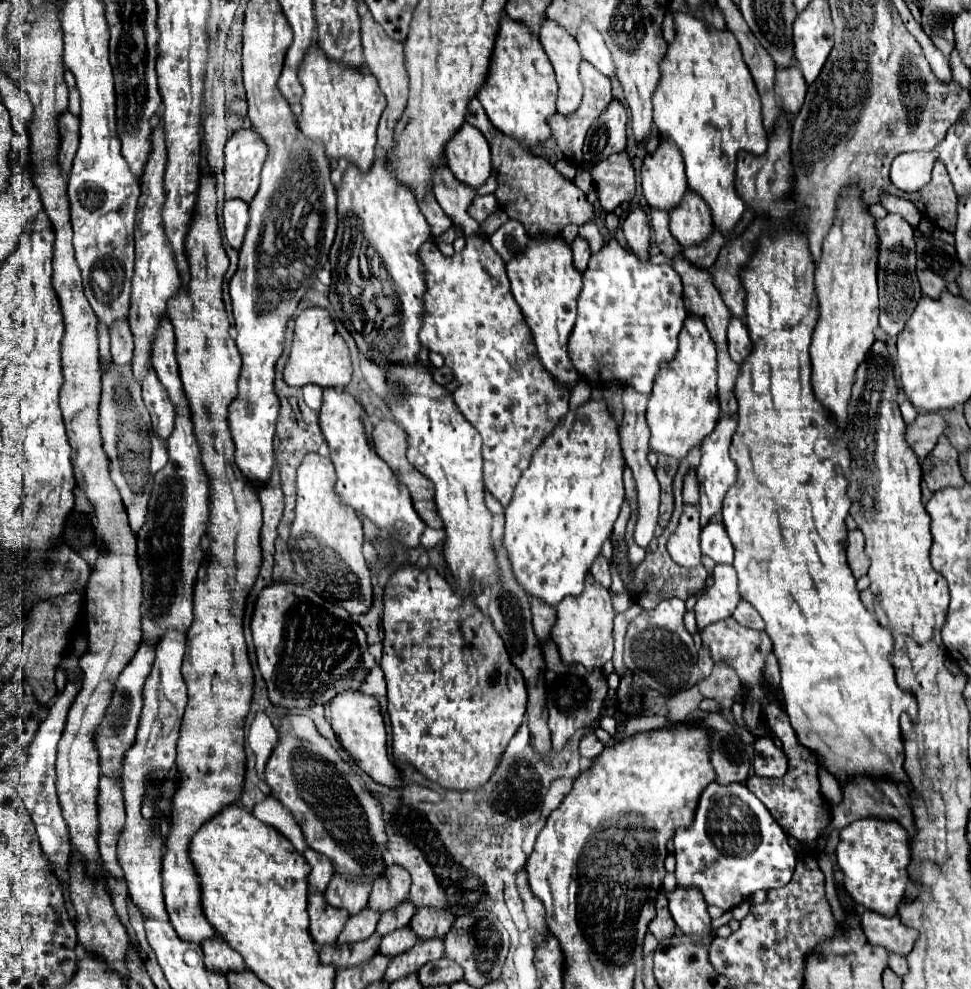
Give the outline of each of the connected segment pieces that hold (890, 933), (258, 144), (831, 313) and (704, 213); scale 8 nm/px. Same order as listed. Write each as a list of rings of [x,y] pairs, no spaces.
[[[863,911],[861,913],[861,925],[871,945],[885,947],[889,953],[897,955],[909,955],[909,951],[915,945],[917,931],[905,927],[899,917],[883,917],[875,911]]]
[[[255,129],[235,131],[225,145],[225,199],[251,201],[259,189],[259,173],[267,145]]]
[[[843,187],[839,193],[835,223],[823,239],[821,259],[815,269],[815,293],[819,297],[819,321],[813,331],[811,363],[813,363],[813,391],[817,399],[829,409],[837,425],[843,429],[847,421],[847,405],[851,399],[851,387],[855,381],[857,367],[863,363],[867,351],[875,341],[875,329],[879,327],[879,299],[877,299],[877,259],[879,235],[875,231],[875,219],[869,213],[863,199],[859,199],[859,187]]]
[[[689,189],[679,205],[669,211],[669,229],[683,247],[697,245],[713,231],[711,209],[703,199],[699,199],[699,195],[695,195],[695,191]]]

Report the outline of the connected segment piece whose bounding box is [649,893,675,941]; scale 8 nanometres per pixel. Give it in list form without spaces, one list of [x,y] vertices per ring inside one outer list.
[[[663,893],[657,897],[657,915],[649,923],[649,931],[657,937],[657,941],[663,941],[675,933],[675,921],[667,911],[667,897]]]

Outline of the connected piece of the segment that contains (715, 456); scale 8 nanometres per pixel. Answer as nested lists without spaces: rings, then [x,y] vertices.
[[[737,415],[731,417],[723,417],[717,427],[713,429],[713,433],[701,443],[701,463],[697,467],[697,479],[699,479],[699,489],[701,489],[701,527],[705,527],[711,517],[715,513],[721,511],[721,503],[725,499],[725,493],[729,491],[729,487],[735,483],[737,479],[737,467],[735,463],[731,461],[729,457],[729,445],[731,445],[731,435],[735,433],[735,427],[737,427]]]

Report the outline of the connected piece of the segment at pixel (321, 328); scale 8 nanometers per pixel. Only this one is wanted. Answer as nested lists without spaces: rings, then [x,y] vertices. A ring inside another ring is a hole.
[[[321,307],[303,309],[295,319],[295,337],[283,371],[285,383],[291,387],[303,387],[307,383],[315,383],[319,387],[341,389],[351,381],[351,373],[353,369],[351,369],[349,347],[345,339],[337,333],[329,311]]]

